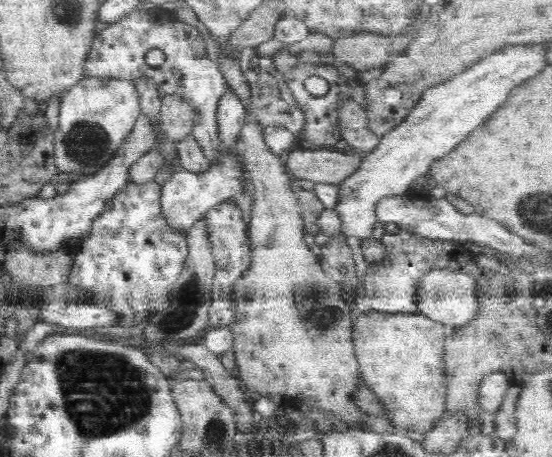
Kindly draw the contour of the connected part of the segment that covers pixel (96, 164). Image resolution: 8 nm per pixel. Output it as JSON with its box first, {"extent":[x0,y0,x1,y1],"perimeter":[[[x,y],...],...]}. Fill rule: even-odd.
{"extent":[54,76,141,177],"perimeter":[[[86,76],[59,100],[59,128],[54,134],[54,157],[58,170],[81,177],[91,176],[103,166],[141,116],[140,96],[133,80]]]}

